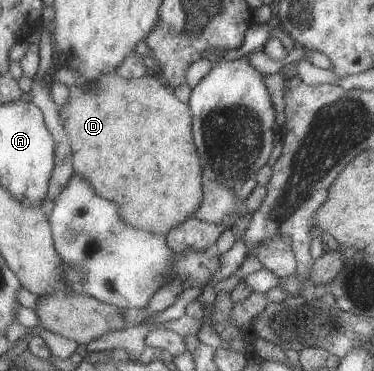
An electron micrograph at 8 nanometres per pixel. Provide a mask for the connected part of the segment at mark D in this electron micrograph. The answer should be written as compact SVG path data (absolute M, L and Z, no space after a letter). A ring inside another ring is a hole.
M117 72L104 73L88 86L77 82L70 89L74 96L68 94L68 102L59 111L73 144L75 174L87 180L100 196L115 202L132 228L165 235L197 210L203 192L201 168L190 142L188 106L178 102L162 82L156 90L156 79L153 73L130 80Z

